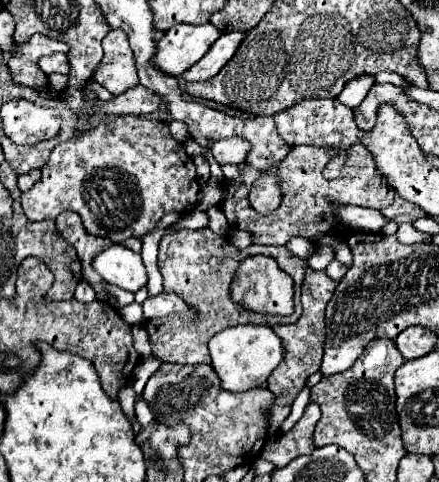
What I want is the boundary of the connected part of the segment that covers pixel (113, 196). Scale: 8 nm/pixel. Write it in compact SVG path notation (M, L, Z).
M117 118L117 122L105 122L105 126L97 126L89 134L73 136L57 144L49 162L41 168L41 180L29 192L21 194L21 204L29 220L57 218L63 210L71 210L81 216L87 232L109 238L111 242L123 242L131 236L139 238L151 232L163 214L189 214L197 204L199 190L193 158L169 134L167 122L153 118Z

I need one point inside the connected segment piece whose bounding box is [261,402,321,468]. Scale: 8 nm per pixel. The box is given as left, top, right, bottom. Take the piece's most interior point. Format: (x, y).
(299, 440)

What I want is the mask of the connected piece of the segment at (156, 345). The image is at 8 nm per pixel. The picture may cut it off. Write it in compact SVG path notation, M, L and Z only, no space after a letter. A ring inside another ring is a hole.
M211 228L201 230L181 230L175 234L167 234L159 242L159 260L161 260L161 276L163 276L163 288L165 292L173 292L181 296L185 302L193 304L199 310L199 320L195 324L185 326L177 318L165 318L165 320L149 320L143 324L145 332L149 334L149 344L153 348L153 356L161 362L179 362L179 364L209 364L209 350L207 342L211 336L221 332L227 326L241 324L245 316L245 324L293 324L301 316L301 282L305 272L309 270L309 262L291 254L285 246L261 246L251 244L249 248L241 250L231 244L227 236L217 236ZM255 254L267 254L273 256L279 266L293 278L295 282L295 314L293 316L267 316L267 314L255 314L255 312L243 312L241 306L233 304L229 296L229 284L233 278L233 270L237 268L237 262L247 256Z

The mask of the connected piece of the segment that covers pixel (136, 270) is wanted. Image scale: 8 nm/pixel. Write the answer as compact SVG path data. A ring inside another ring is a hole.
M111 244L91 260L93 270L109 284L115 284L127 292L137 292L147 284L145 266L141 256L123 244Z

